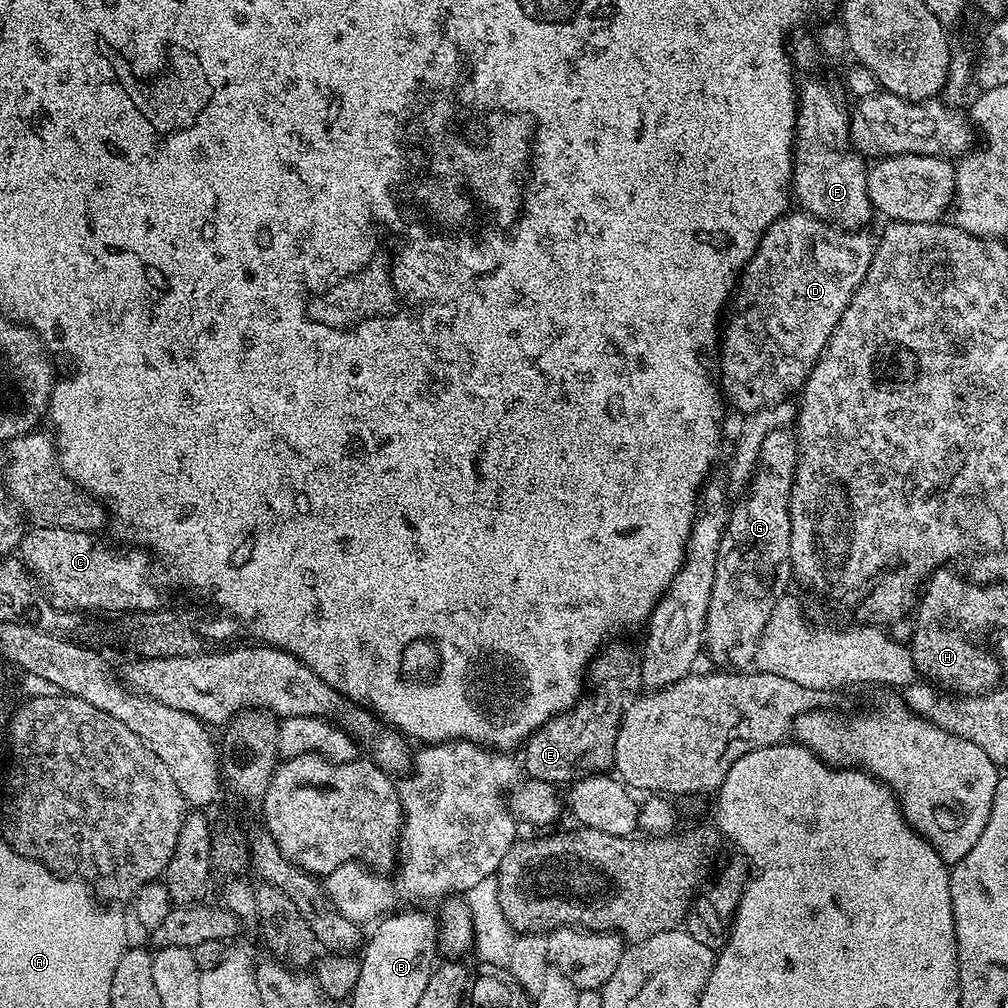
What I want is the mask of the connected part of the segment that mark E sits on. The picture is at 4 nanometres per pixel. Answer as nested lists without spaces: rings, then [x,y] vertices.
[[[605,643],[592,658],[586,673],[586,691],[572,708],[567,708],[523,741],[523,771],[533,780],[555,786],[569,785],[581,776],[604,774],[613,767],[616,730],[624,710],[641,691],[640,656],[628,644]]]

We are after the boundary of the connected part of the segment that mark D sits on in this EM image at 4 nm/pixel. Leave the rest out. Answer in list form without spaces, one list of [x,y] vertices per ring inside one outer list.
[[[803,210],[789,211],[766,229],[756,253],[748,259],[737,279],[719,341],[718,387],[731,407],[733,404],[740,414],[751,414],[787,401],[791,392],[799,393],[803,389],[812,367],[824,355],[824,347],[846,306],[850,306],[858,286],[862,286],[874,262],[876,245],[877,241],[868,230],[842,228]]]

